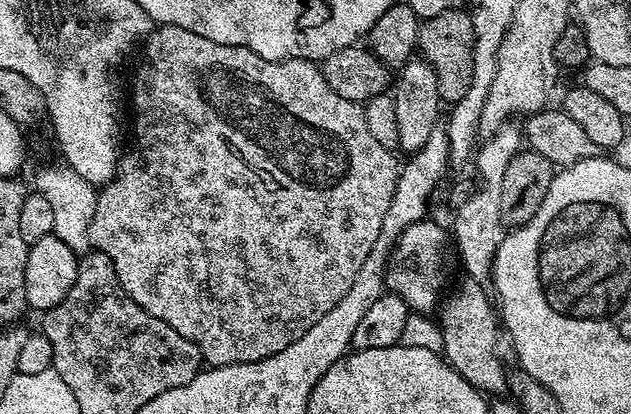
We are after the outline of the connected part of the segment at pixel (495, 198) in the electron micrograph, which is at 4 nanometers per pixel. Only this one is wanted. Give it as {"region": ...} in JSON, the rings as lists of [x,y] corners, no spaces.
{"region":[[[509,121],[502,123],[500,129],[494,134],[489,135],[476,150],[474,163],[476,162],[476,183],[477,186],[470,198],[454,212],[454,230],[452,226],[452,238],[456,240],[460,258],[466,270],[465,275],[485,289],[493,287],[493,270],[495,252],[498,251],[498,246],[504,237],[504,227],[502,225],[502,213],[500,212],[501,197],[503,195],[504,173],[508,168],[508,164],[515,158],[518,151],[521,150],[524,144],[524,132],[519,123]]]}

